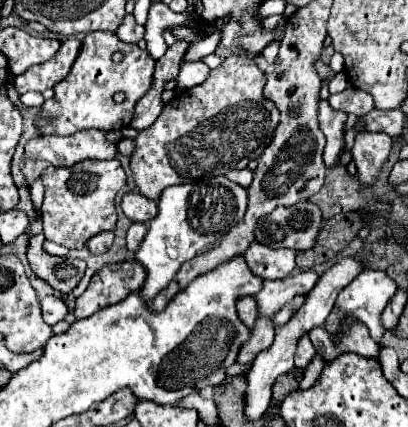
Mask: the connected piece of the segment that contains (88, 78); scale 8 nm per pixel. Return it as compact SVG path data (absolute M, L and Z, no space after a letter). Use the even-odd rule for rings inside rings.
M97 31L89 33L83 39L81 55L75 59L69 75L59 81L53 91L53 99L45 101L41 105L41 111L35 119L37 135L73 135L81 129L103 129L103 131L121 131L129 127L133 119L133 107L143 97L143 93L151 87L153 81L153 67L155 61L145 49L139 49L137 45L123 43L115 37L115 33L109 31ZM115 51L121 51L125 57L121 63L113 63L111 55ZM117 91L123 91L127 99L123 103L115 103L113 95Z

